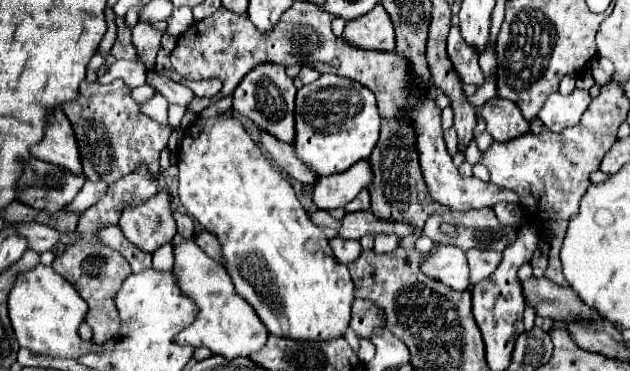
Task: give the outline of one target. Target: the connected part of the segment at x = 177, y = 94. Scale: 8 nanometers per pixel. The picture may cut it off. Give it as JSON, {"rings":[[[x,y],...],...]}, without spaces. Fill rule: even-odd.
{"rings":[[[150,71],[146,75],[146,83],[152,85],[152,89],[160,91],[170,103],[176,103],[176,105],[182,105],[182,107],[188,107],[190,99],[194,99],[194,93],[190,93],[188,87],[168,79],[168,77],[162,77],[162,75],[156,75],[154,71]]]}

